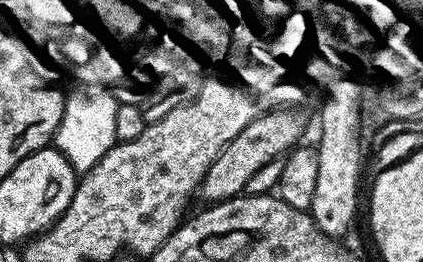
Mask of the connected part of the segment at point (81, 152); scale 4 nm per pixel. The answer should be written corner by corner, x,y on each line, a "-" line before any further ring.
100,83
81,85
78,89
69,89
61,122
55,134
55,147
73,165
74,170
84,171
95,167
103,155
117,141
115,135
115,111
118,101
109,94

